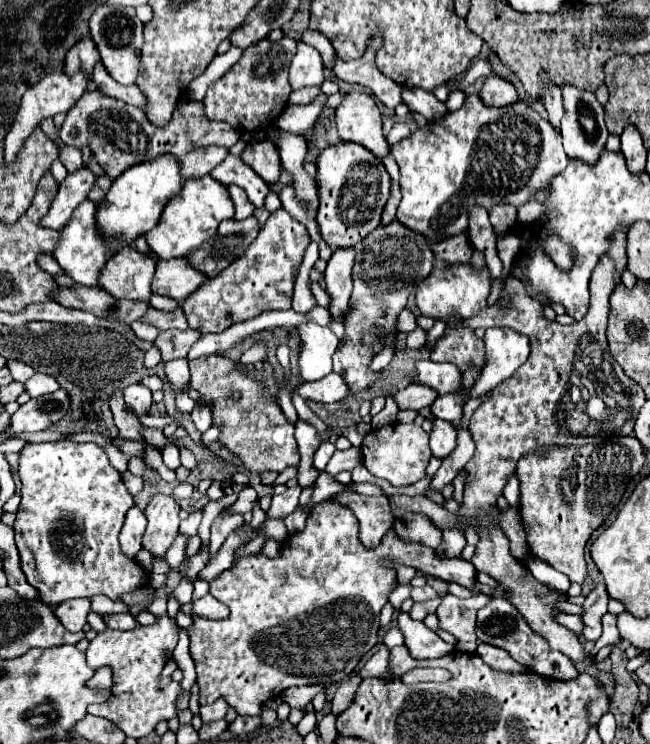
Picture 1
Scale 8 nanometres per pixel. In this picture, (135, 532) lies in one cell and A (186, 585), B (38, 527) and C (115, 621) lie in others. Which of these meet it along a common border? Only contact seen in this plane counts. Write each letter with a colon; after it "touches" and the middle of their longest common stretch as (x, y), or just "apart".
A: apart
B: touches (119, 534)
C: apart

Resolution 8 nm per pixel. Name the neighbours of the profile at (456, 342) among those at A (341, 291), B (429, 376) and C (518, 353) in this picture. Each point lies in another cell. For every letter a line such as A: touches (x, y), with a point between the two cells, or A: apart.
A: apart
B: touches (448, 362)
C: touches (484, 350)

